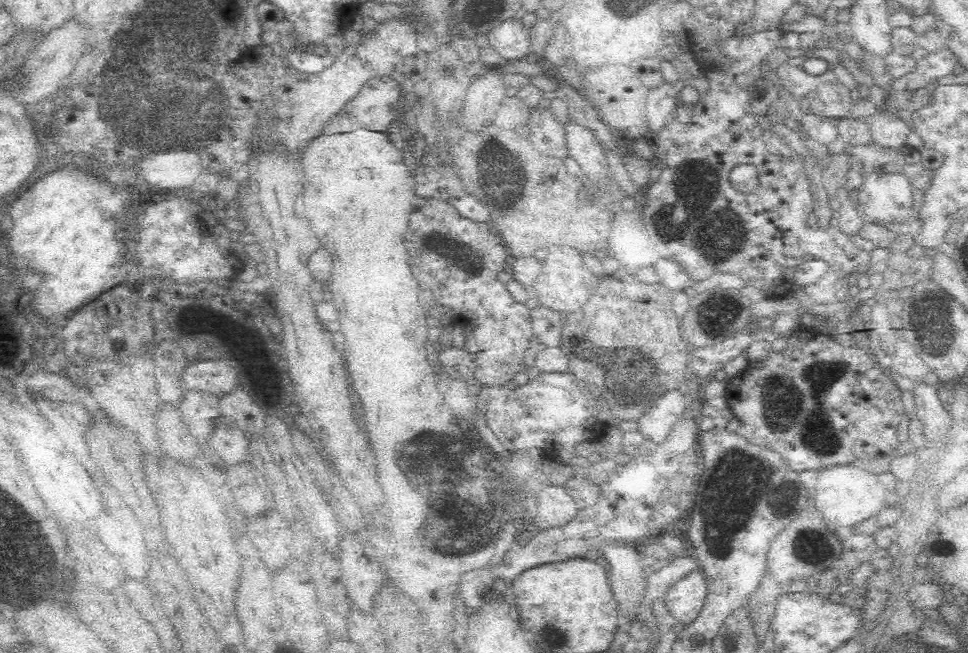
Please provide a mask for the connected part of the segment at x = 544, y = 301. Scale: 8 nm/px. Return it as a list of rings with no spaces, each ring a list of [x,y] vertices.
[[[554,246],[546,254],[546,260],[542,262],[542,274],[538,274],[534,284],[530,286],[534,286],[536,290],[540,307],[549,308],[554,312],[574,312],[576,308],[586,304],[596,284],[598,284],[598,278],[586,268],[582,254],[578,254],[574,248],[568,248],[568,246]]]

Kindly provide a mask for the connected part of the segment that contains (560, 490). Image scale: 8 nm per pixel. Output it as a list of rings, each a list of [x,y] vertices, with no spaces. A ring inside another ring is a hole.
[[[549,484],[537,496],[539,525],[558,528],[572,522],[579,508],[562,484]]]

